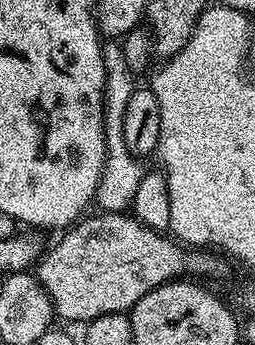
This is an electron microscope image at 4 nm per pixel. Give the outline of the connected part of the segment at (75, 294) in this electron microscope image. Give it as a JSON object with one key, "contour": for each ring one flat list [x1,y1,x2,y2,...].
{"contour":[[109,211,95,214,89,214,67,228,61,234,64,236,53,247,51,244,40,256,34,268,34,274,52,298,52,310,59,318,61,315,72,323,87,325,103,315,131,312,134,304,142,301,146,293,158,289,164,283,179,280,181,277,216,275,220,271,219,254,208,249,187,246,171,234,150,229,130,213]]}

